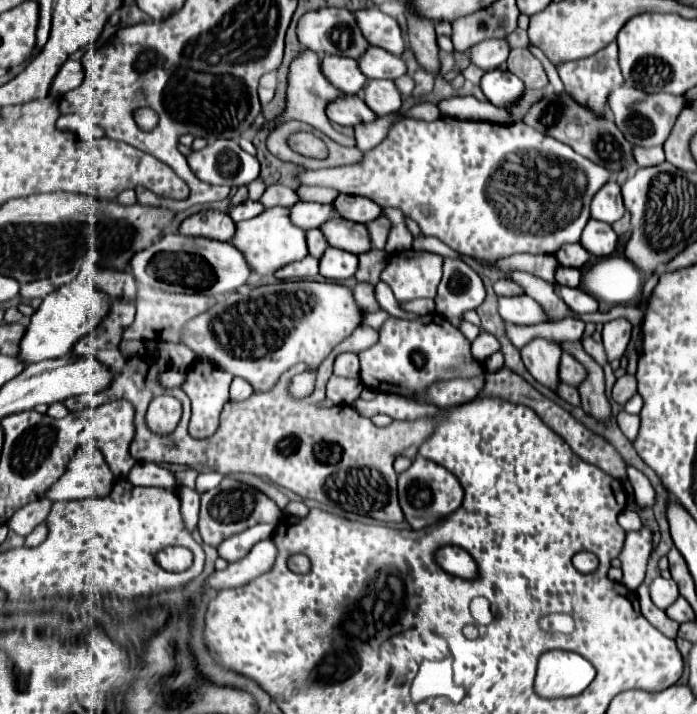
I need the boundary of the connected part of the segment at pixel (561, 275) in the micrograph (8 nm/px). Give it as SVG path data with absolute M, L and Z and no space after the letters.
M559 267L555 279L557 279L559 285L579 287L579 283L581 283L581 271L579 269L569 269L569 267Z

